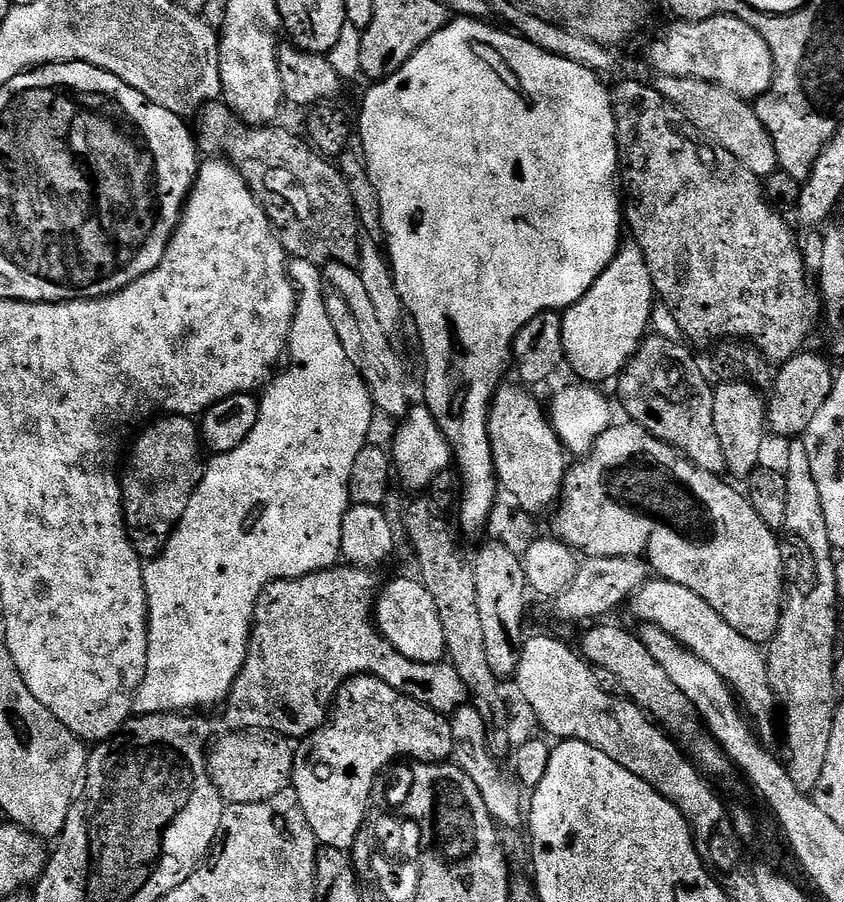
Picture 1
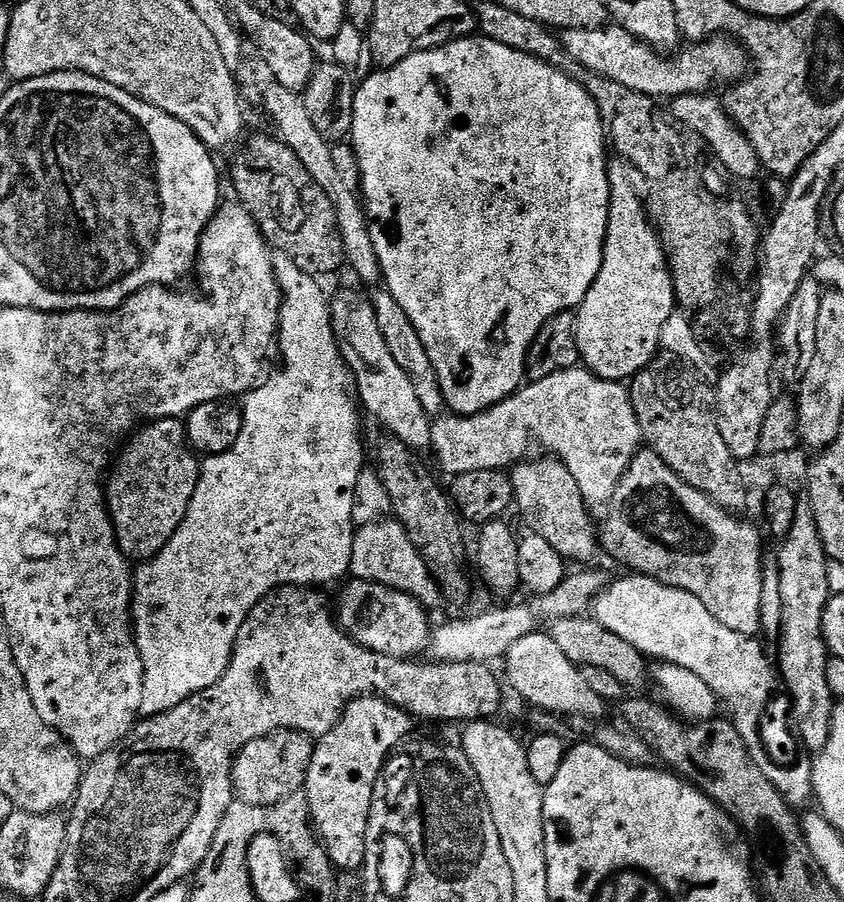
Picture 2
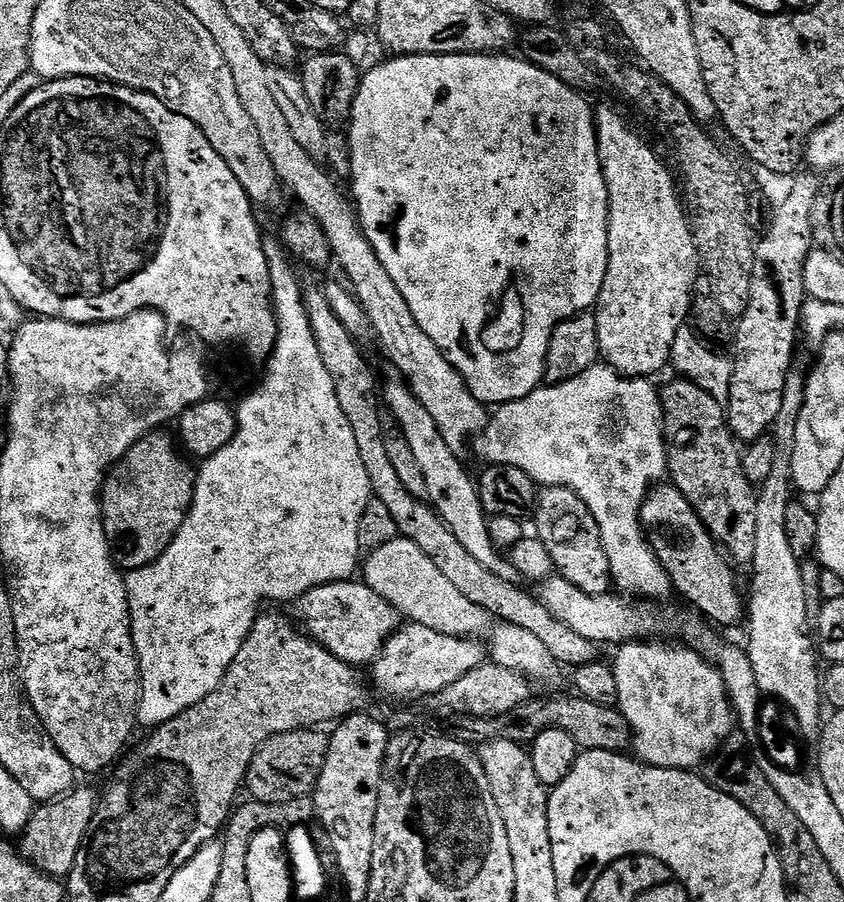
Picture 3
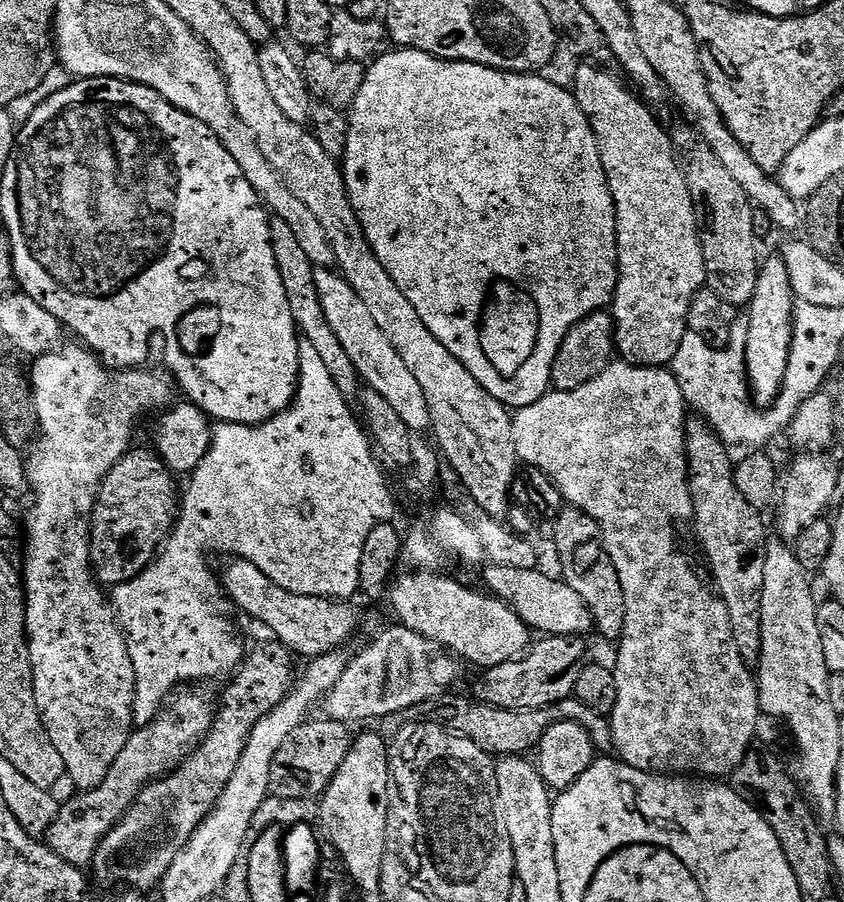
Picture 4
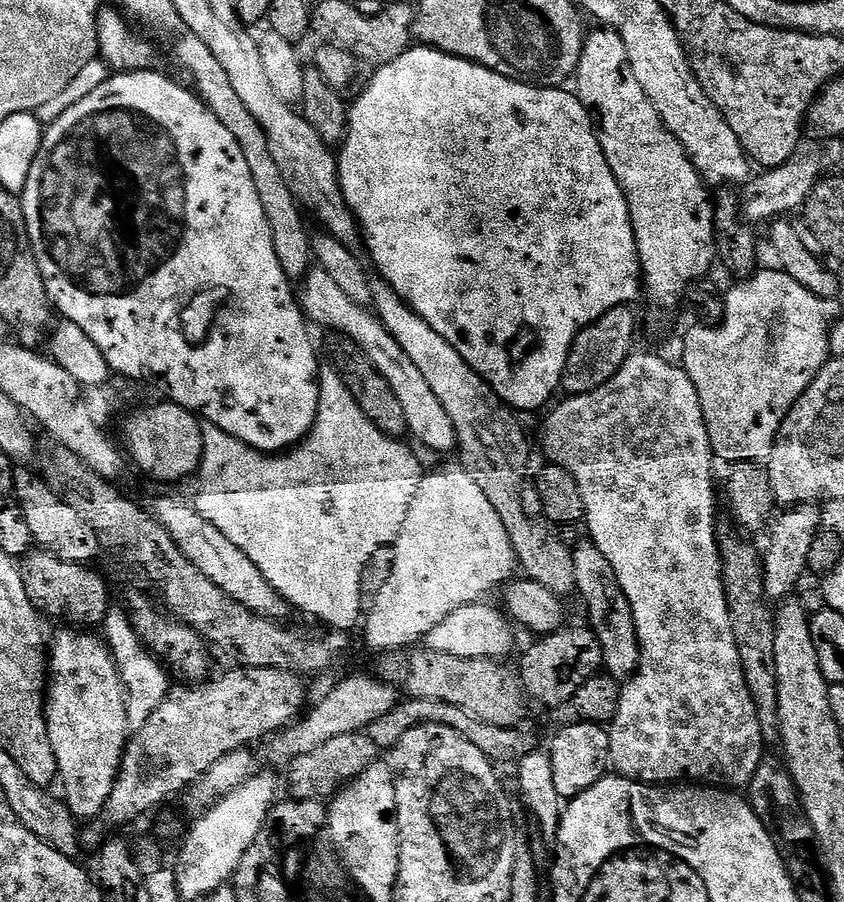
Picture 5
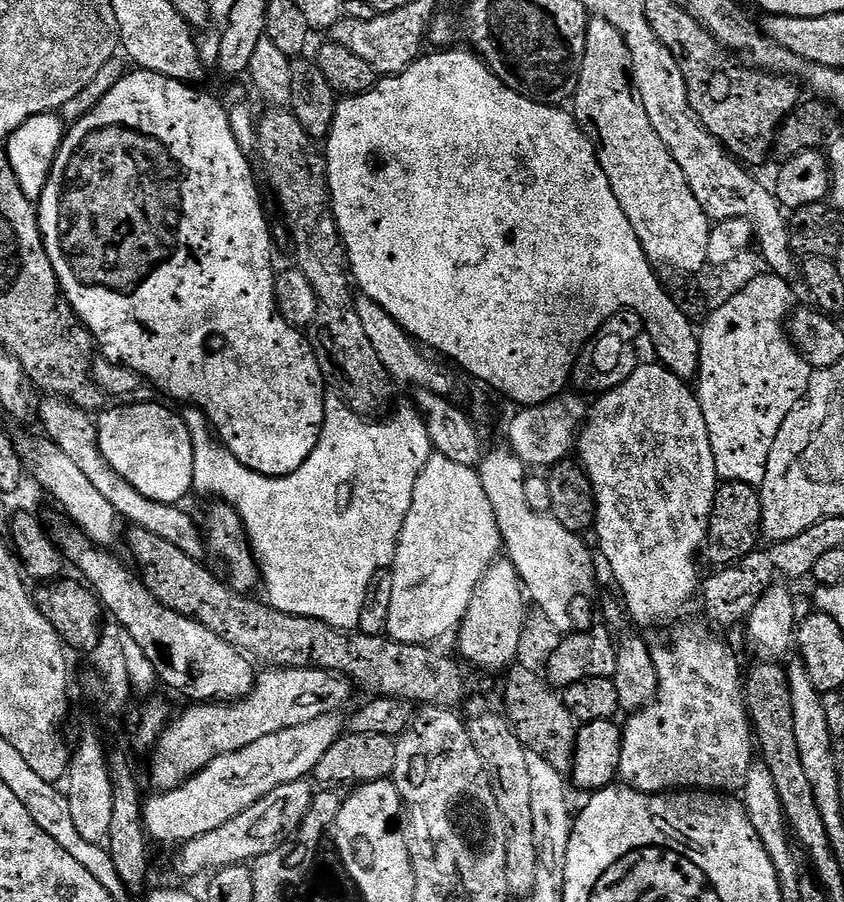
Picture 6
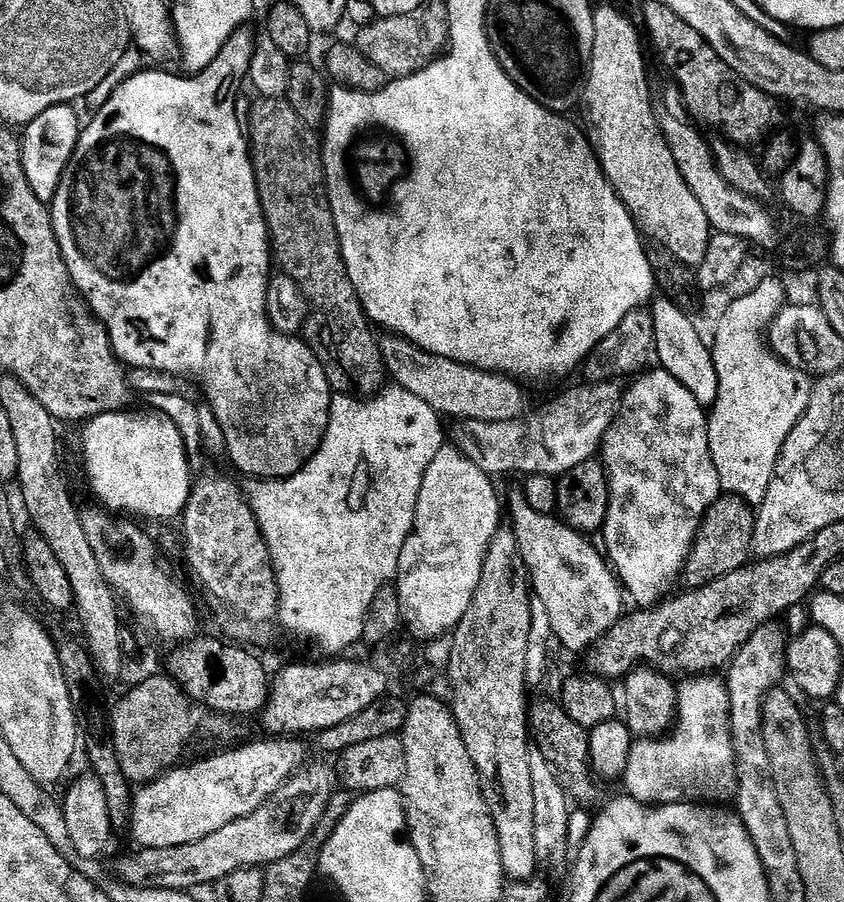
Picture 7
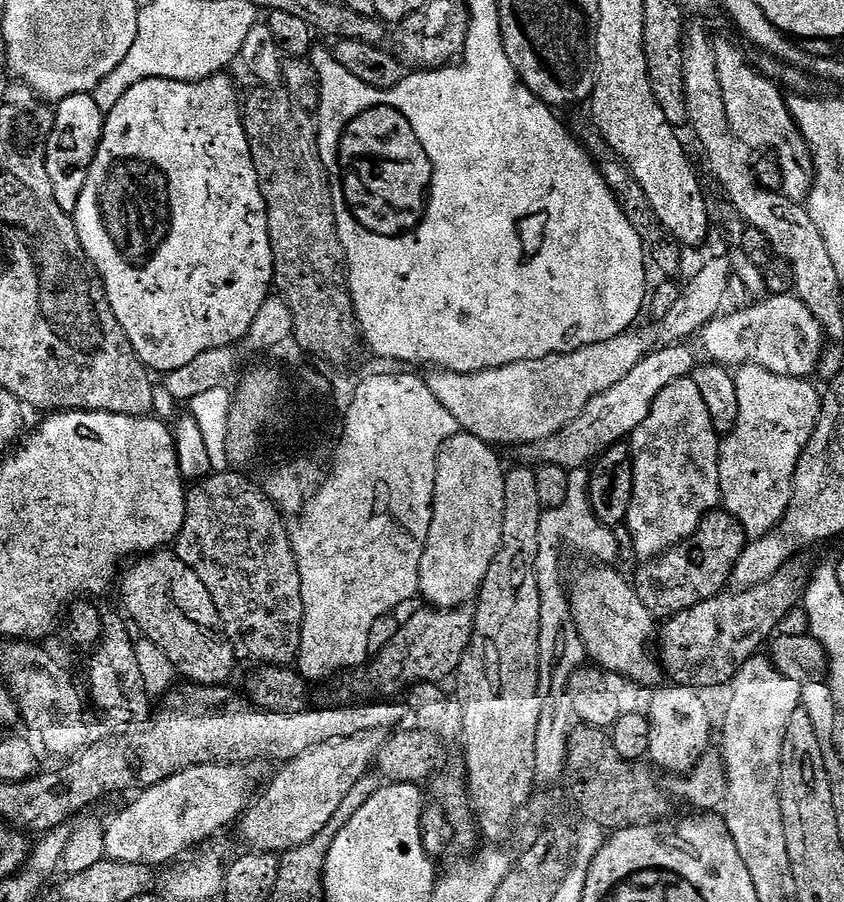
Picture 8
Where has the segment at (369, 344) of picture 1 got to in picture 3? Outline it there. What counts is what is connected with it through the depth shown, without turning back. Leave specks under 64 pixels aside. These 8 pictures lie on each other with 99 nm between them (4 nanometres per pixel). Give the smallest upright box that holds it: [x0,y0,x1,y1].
[382,371,522,585]

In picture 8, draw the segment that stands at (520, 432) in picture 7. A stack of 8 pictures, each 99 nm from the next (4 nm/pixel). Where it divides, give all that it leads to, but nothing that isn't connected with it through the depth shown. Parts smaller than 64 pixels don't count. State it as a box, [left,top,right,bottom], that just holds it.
[519,342,698,470]

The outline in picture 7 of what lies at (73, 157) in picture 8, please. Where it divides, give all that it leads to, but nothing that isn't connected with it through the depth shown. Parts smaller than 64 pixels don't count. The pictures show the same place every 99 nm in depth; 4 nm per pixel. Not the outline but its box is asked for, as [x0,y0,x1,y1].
[22,104,82,206]

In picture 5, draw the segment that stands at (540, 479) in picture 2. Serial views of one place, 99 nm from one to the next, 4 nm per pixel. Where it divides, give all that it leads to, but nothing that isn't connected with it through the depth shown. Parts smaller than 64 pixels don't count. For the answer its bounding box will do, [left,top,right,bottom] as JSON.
[571,542,640,681]

